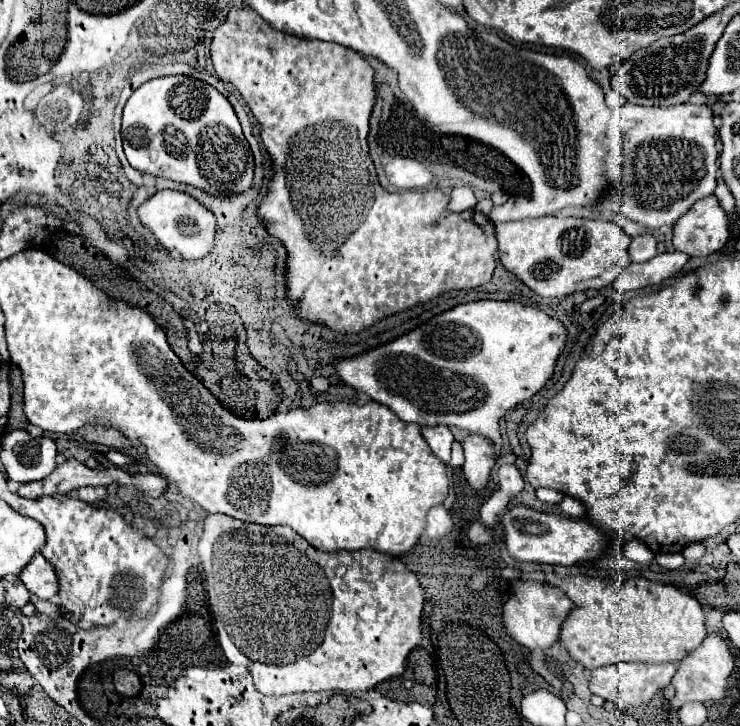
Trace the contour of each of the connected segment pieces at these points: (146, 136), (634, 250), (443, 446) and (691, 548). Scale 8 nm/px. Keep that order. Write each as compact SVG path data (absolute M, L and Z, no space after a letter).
M161 76L133 92L123 110L121 138L127 162L145 174L193 184L209 194L251 188L253 156L229 100L189 76Z
M639 234L633 238L631 246L629 246L629 256L631 262L647 262L657 254L657 242L651 234Z
M421 426L421 434L425 442L429 444L431 452L441 460L449 462L451 456L451 444L453 444L453 434L447 426Z
M694 542L688 544L681 553L687 561L698 563L705 552L706 550L702 543Z

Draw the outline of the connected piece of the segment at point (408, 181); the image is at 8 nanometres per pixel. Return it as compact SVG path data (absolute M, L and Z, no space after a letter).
M393 158L385 166L385 174L389 182L401 190L411 190L411 188L423 188L431 182L433 174L415 158Z

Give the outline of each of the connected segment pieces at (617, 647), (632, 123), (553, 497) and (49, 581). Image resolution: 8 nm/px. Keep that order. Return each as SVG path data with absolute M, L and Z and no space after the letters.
M553 576L549 584L563 588L577 604L563 622L561 644L585 668L619 662L681 662L707 636L701 604L669 584L633 578L623 588L615 588L607 580L587 576Z
M625 102L623 108L613 110L625 146L623 174L615 182L621 200L611 200L609 188L607 196L601 200L601 208L617 210L625 218L649 230L657 230L665 224L675 224L697 200L711 196L717 186L719 170L713 116L709 106L695 106L689 102L669 108Z
M539 488L536 490L536 495L539 500L551 505L558 505L564 498L564 494L548 488Z
M35 554L29 560L29 564L21 570L19 578L31 594L35 594L43 600L51 600L57 596L59 584L55 580L55 572L53 572L51 564L47 564L47 560L41 554Z

